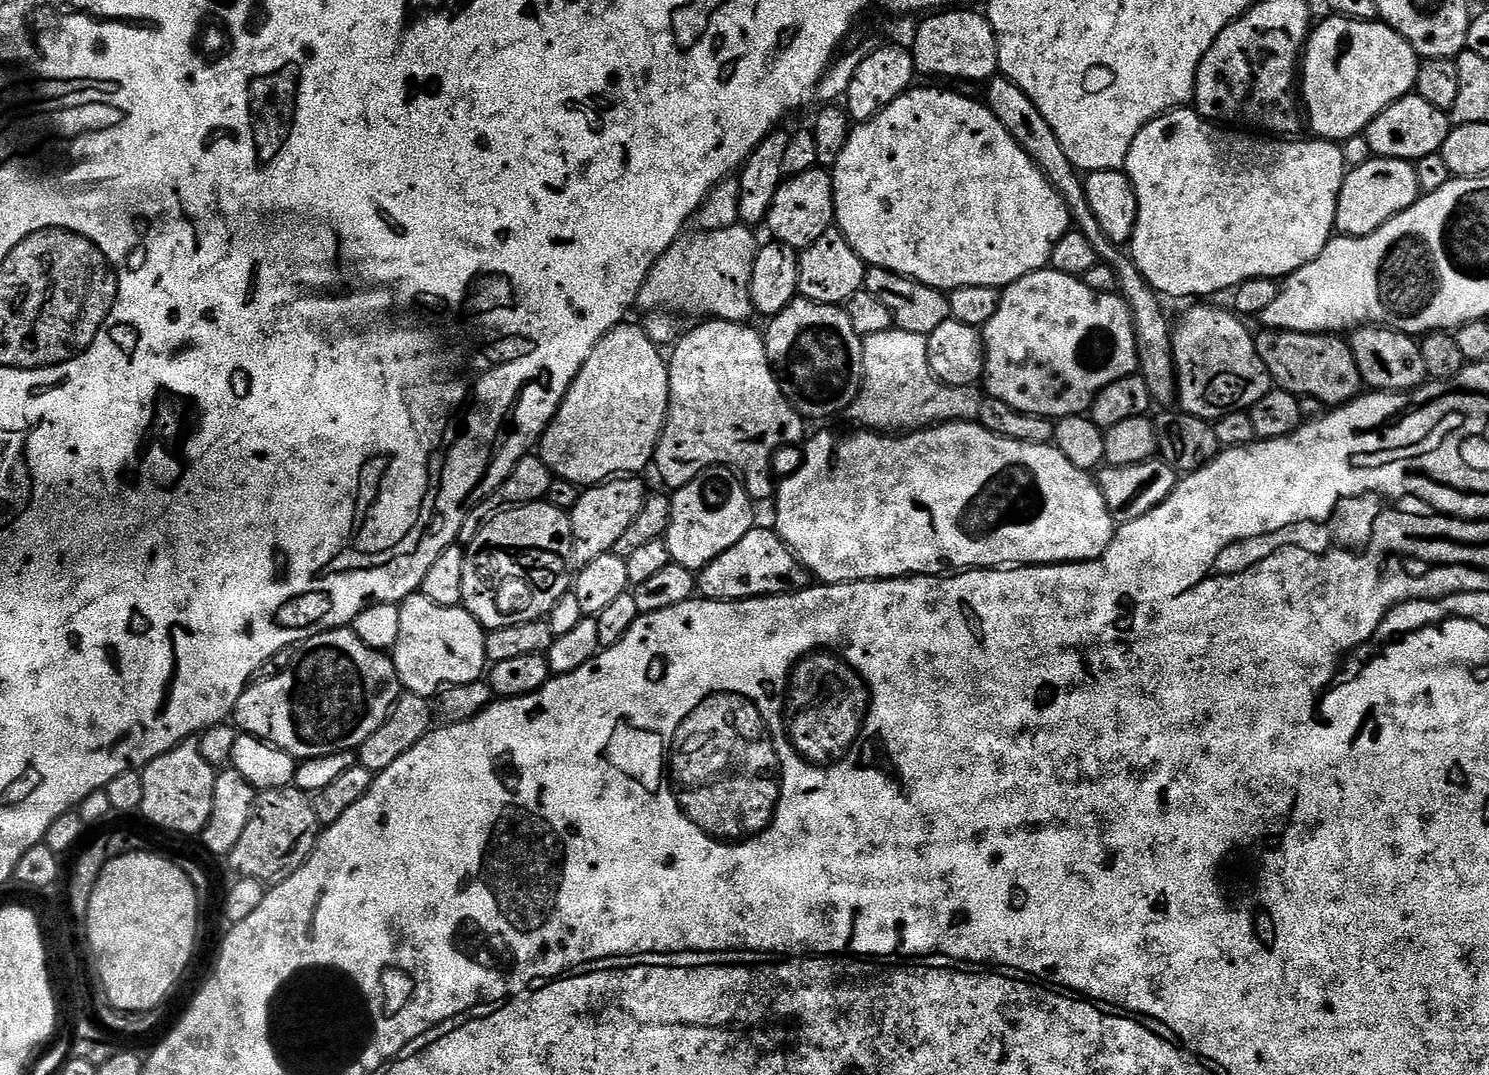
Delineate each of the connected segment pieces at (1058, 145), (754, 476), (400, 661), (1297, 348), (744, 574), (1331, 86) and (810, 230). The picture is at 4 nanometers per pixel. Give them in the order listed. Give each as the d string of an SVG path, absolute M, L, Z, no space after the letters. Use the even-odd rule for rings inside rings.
M1003 74L993 76L987 81L986 88L988 88L988 97L986 97L988 109L996 115L998 122L1002 122L1002 126L1006 126L1014 142L1018 142L1018 146L1022 146L1022 150L1026 150L1029 158L1040 167L1044 177L1054 186L1054 190L1058 190L1058 194L1066 202L1075 227L1082 234L1086 234L1086 238L1090 238L1097 257L1114 270L1120 283L1119 295L1124 297L1124 301L1132 309L1139 375L1143 376L1146 386L1150 386L1153 405L1161 404L1159 406L1161 409L1171 409L1178 400L1178 377L1172 353L1173 325L1170 320L1168 324L1168 316L1160 305L1162 303L1160 293L1138 270L1131 255L1121 245L1110 242L1106 234L1102 234L1102 226L1098 226L1098 218L1094 218L1094 210L1090 210L1090 202L1086 202L1086 190L1081 173L1072 165L1070 158L1066 158L1066 150L1062 150L1062 142L1058 142L1058 134L1054 134L1054 130L1050 130L1050 122L1042 118L1042 110L1038 110L1038 106L1030 102L1028 95Z
M708 318L703 322L705 324L690 329L685 336L683 333L671 349L672 356L670 352L667 357L668 417L664 419L664 428L660 432L654 469L664 479L663 487L675 490L692 481L698 470L727 466L742 477L753 501L771 501L774 496L772 455L783 444L799 445L805 439L805 417L784 397L784 391L776 380L776 371L768 361L764 337L759 331L756 333L748 328L752 326L747 323L735 324L729 320Z
M417 594L402 601L400 613L402 623L398 642L390 655L396 663L400 683L407 691L432 698L450 684L474 682L485 675L486 632L464 607L438 606L430 602L430 598Z
M1264 330L1261 333L1256 336L1256 349L1262 362L1266 362L1275 387L1298 397L1318 398L1326 406L1349 404L1361 395L1365 383L1347 339L1318 332Z
M753 526L730 550L718 554L698 576L698 592L706 600L752 600L756 596L783 596L801 592L810 584L810 573L771 527Z
M1335 14L1315 25L1304 47L1298 92L1313 137L1343 142L1359 136L1382 110L1416 87L1420 60L1416 51L1383 22L1347 20Z
M817 166L802 174L787 177L780 183L778 194L774 194L774 202L770 202L766 229L768 228L769 234L772 235L769 237L775 243L803 250L818 242L822 234L829 232L835 218L836 207L831 171Z

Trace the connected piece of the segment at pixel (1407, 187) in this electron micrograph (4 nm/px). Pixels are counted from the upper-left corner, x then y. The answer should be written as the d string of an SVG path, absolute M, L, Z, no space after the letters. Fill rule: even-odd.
M1379 158L1367 160L1362 166L1351 169L1344 177L1338 198L1335 231L1346 236L1369 236L1387 220L1405 212L1421 195L1415 163Z

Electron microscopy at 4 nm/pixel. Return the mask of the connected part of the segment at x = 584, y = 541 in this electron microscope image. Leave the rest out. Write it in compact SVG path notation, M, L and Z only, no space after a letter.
M613 478L595 486L583 489L578 502L570 513L572 518L572 554L577 565L583 566L602 558L602 554L612 551L614 542L634 522L634 517L642 511L646 495L640 478Z

